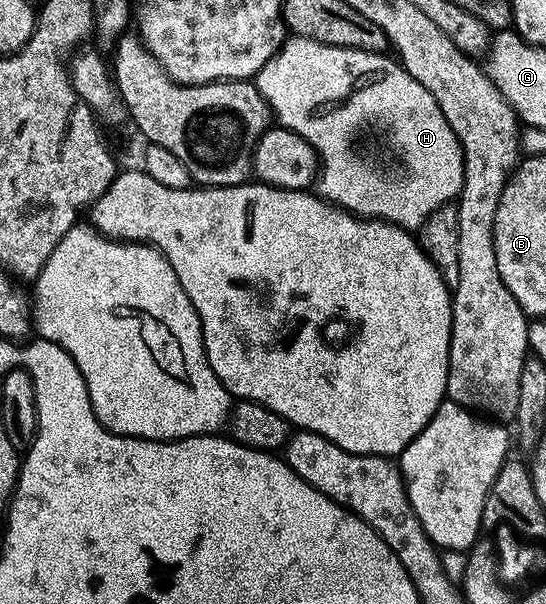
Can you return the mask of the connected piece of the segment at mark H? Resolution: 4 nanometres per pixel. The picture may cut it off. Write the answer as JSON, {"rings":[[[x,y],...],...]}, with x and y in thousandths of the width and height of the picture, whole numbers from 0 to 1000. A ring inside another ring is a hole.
{"rings":[[[533,61],[520,70],[504,93],[474,116],[473,124],[465,126],[463,136],[474,146],[474,152],[482,156],[482,166],[495,177],[496,189],[507,199],[509,209],[526,210],[537,220],[549,224],[575,247],[579,257],[584,258],[588,281],[581,290],[581,316],[601,336],[610,336],[615,343],[626,343],[628,348],[641,349],[645,356],[674,363],[703,363],[707,369],[723,369],[729,376],[766,379],[786,359],[786,353],[793,353],[815,336],[839,331],[841,316],[848,311],[848,248],[841,240],[841,228],[833,225],[830,214],[822,214],[822,200],[815,200],[815,187],[808,187],[808,174],[800,174],[800,167],[793,167],[793,154],[786,154],[786,147],[778,147],[778,141],[771,141],[771,134],[758,131],[738,113],[736,104],[725,101],[714,89],[692,84],[656,84],[637,78],[612,78],[610,75],[582,71],[571,65]],[[604,171],[650,171],[650,177],[599,177]],[[663,210],[689,210],[709,228],[709,237],[716,242],[718,253],[731,262],[731,276],[720,278],[718,283],[701,280],[687,270],[678,270],[668,258],[656,257],[643,245],[643,228]]]}

